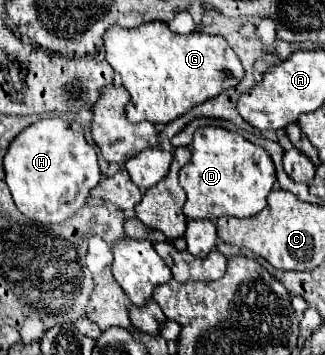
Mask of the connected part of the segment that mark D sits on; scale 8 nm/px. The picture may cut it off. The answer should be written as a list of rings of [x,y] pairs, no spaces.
[[[198,128],[192,140],[192,158],[190,162],[180,170],[180,186],[186,190],[188,200],[184,204],[184,214],[192,220],[212,220],[216,222],[222,216],[254,216],[260,210],[266,208],[266,198],[272,192],[276,184],[276,170],[270,154],[244,140],[240,134],[230,132],[226,128]]]

